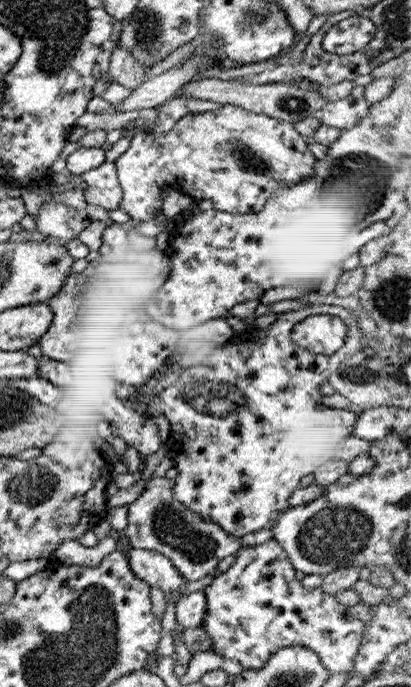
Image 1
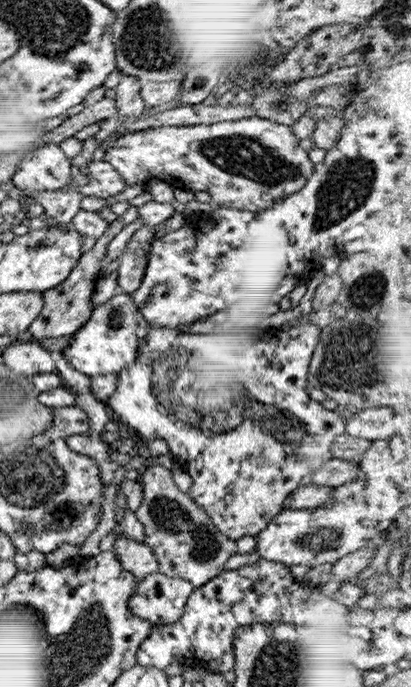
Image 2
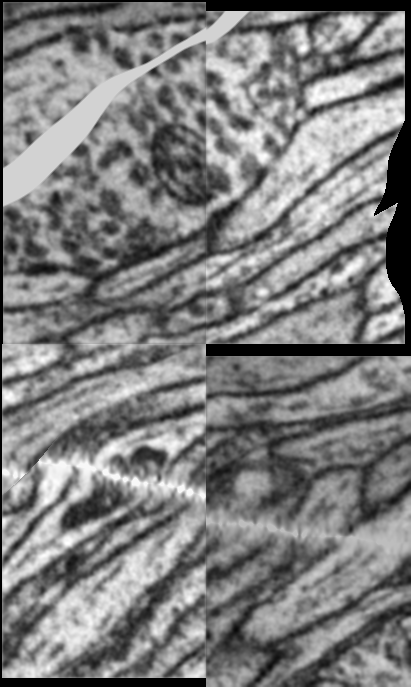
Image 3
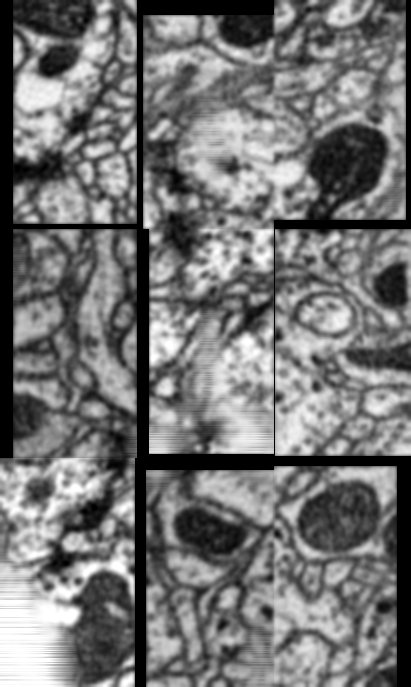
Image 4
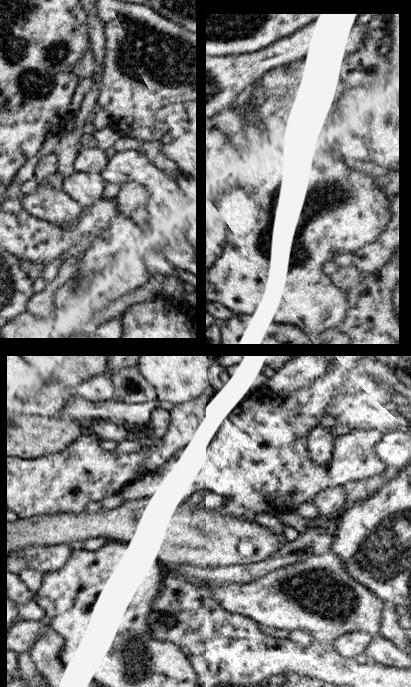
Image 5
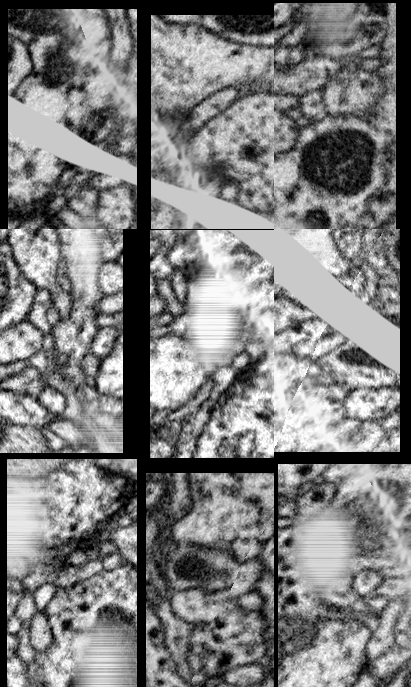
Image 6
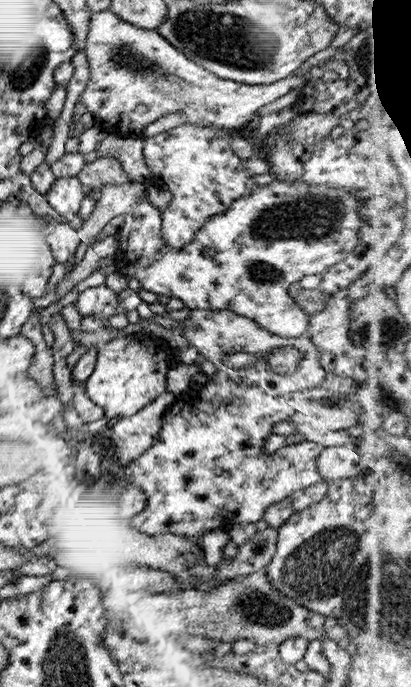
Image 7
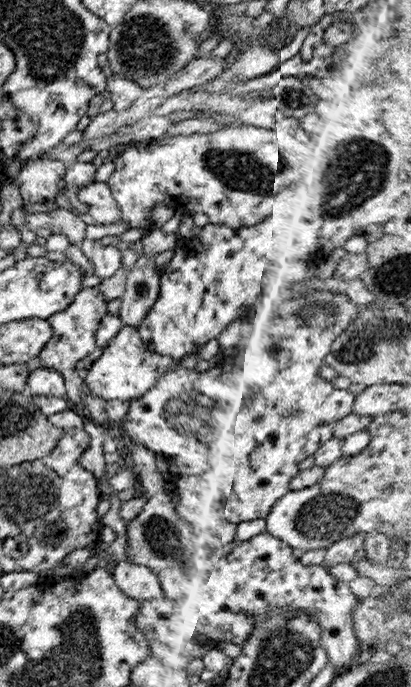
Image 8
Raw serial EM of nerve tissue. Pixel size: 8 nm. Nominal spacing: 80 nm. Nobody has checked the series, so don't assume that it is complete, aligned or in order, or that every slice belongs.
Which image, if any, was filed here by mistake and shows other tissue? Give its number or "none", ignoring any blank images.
3

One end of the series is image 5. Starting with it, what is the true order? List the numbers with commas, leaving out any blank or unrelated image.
5, 7, 6, 4, 1, 8, 2

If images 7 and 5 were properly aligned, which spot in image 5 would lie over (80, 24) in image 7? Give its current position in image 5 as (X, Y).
(96, 27)

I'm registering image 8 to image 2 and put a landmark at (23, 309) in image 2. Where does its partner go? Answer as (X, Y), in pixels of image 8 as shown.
(30, 332)

